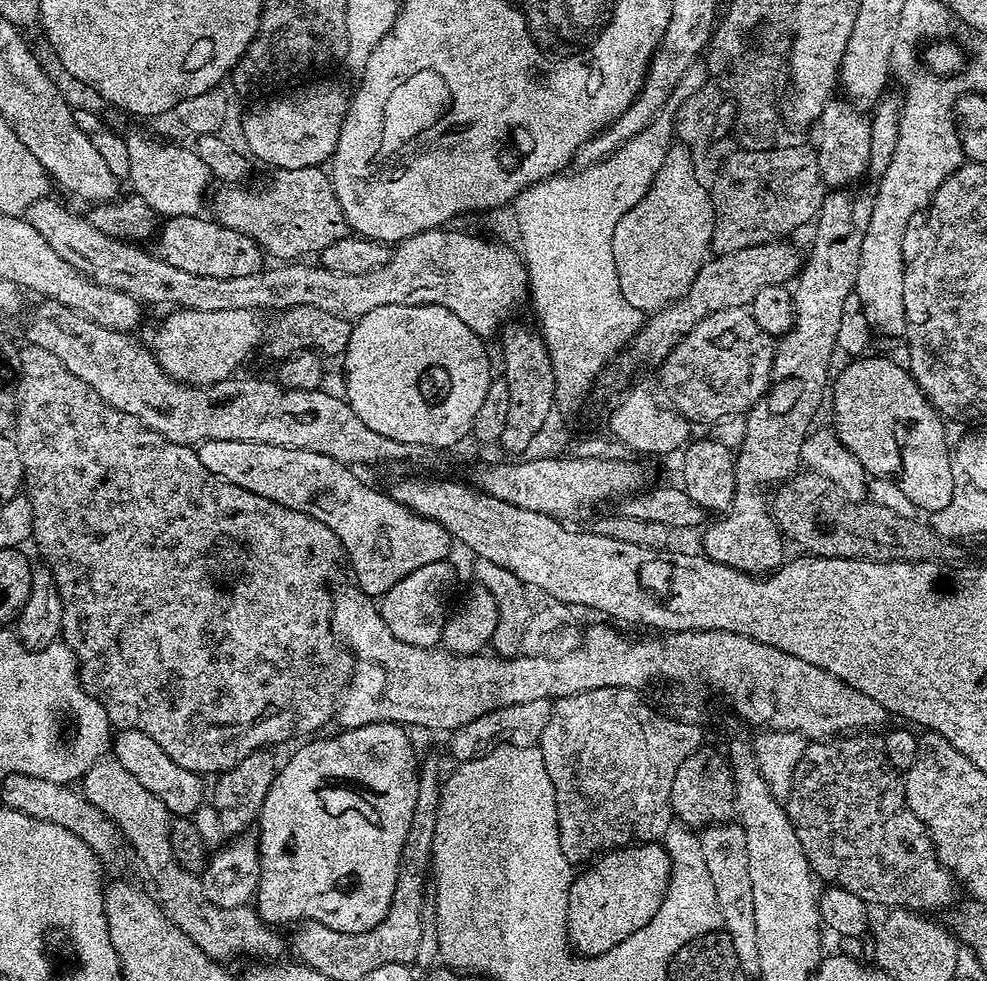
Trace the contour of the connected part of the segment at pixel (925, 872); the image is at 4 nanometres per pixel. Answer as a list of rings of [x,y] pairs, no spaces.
[[[865,730],[809,743],[802,758],[798,758],[792,789],[786,797],[786,811],[798,842],[802,842],[808,865],[829,885],[846,889],[869,906],[881,904],[884,910],[948,910],[957,903],[957,881],[936,857],[928,828],[910,810],[903,775],[886,758],[883,735]]]

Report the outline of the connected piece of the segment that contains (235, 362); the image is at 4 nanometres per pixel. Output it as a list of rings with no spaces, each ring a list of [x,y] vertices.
[[[177,308],[167,314],[169,316],[157,326],[150,348],[166,374],[182,384],[199,386],[229,379],[235,373],[232,371],[259,346],[260,339],[262,344],[266,336],[266,328],[264,332],[264,324],[253,310],[199,312]]]

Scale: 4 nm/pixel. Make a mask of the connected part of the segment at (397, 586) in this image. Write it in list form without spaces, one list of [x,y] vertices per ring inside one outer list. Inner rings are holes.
[[[448,560],[430,562],[427,566],[418,566],[411,574],[406,574],[402,582],[394,582],[386,594],[379,597],[378,607],[390,634],[398,642],[407,642],[410,646],[435,648],[443,641],[444,624],[450,615],[448,599],[456,588],[456,568]]]

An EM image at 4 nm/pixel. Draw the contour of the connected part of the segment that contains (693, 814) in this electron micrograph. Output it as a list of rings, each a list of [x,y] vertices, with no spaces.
[[[702,746],[682,766],[678,766],[678,774],[674,774],[674,786],[670,786],[670,802],[672,815],[681,824],[687,824],[693,830],[703,830],[713,824],[726,824],[733,819],[736,812],[736,773],[723,751],[715,752],[709,746]]]

